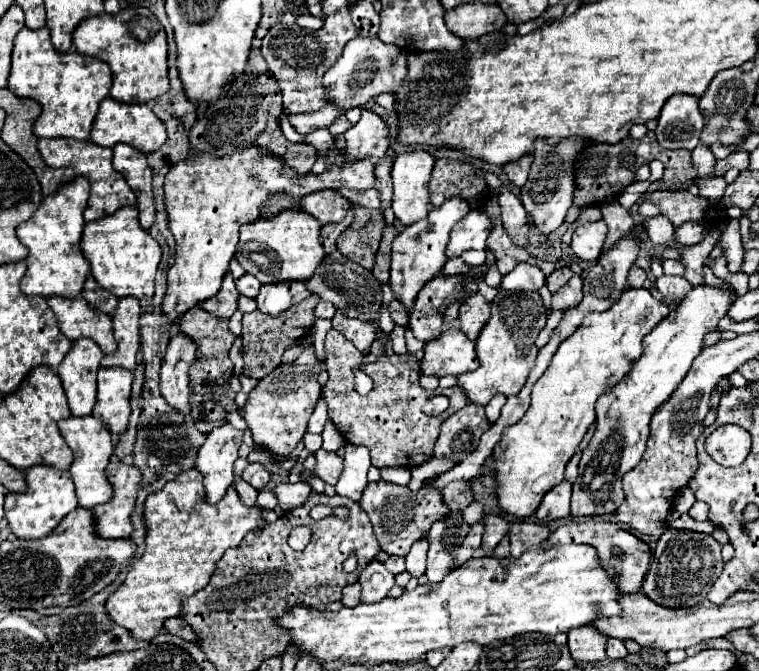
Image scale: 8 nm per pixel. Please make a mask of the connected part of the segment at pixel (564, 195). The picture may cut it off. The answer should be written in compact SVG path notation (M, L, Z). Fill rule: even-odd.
M574 136L570 140L560 140L558 146L548 146L542 138L534 142L534 162L526 184L520 188L520 200L542 234L554 232L564 222L574 202L574 156L578 156L586 144L590 142Z

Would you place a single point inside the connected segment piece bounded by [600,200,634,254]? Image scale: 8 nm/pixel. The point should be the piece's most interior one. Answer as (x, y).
(620, 223)

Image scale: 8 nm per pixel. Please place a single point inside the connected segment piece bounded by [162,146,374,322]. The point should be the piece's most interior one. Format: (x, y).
(207, 198)

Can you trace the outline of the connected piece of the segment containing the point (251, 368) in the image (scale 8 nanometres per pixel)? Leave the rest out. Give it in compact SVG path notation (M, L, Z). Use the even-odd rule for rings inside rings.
M310 296L306 298L302 304L296 304L292 308L288 308L286 312L278 314L278 316L268 316L260 310L254 310L250 314L244 314L242 318L242 360L244 360L244 376L250 376L250 378L264 378L266 374L270 374L282 360L282 354L284 350L296 342L298 338L306 336L310 332L310 328L314 326L316 322L316 316L314 316L314 308L316 304L320 302L320 296Z

